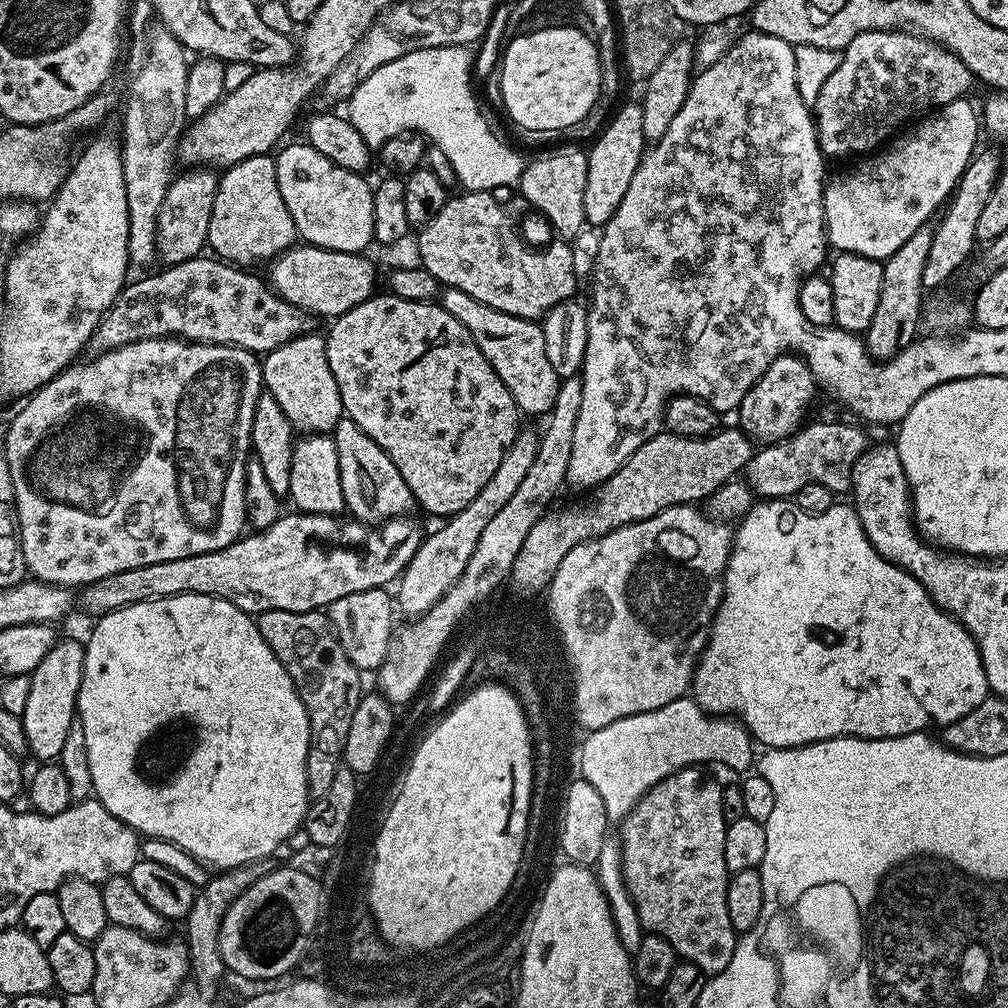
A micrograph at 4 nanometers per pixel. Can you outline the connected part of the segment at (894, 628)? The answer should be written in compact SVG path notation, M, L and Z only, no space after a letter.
M764 498L759 502L753 503L751 510L735 525L732 538L732 552L728 555L728 565L724 571L724 597L720 600L720 608L716 612L716 617L712 620L712 631L708 633L708 644L704 647L704 653L700 655L700 659L696 661L696 671L692 673L690 692L697 706L703 712L717 718L735 718L739 720L748 729L748 733L751 734L753 741L757 745L764 744L763 747L765 749L770 749L800 748L803 744L813 744L819 740L829 740L839 736L857 736L863 740L881 740L882 738L898 738L899 736L923 732L932 728L943 730L946 726L958 722L958 718L966 718L966 714L970 714L970 710L974 710L974 706L982 706L982 702L990 694L990 689L986 682L986 670L982 666L982 658L974 638L949 612L944 612L933 602L930 594L926 594L924 587L914 577L906 574L906 570L894 566L894 562L888 562L882 554L878 554L878 550L874 550L870 538L866 538L866 530L862 528L862 522L851 503L845 502L845 504L840 504L840 502L833 502L830 510L822 510L822 514L806 514L806 510L802 510L791 499L769 500Z

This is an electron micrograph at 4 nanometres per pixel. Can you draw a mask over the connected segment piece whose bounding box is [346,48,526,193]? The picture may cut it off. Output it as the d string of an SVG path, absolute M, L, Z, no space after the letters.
M423 48L402 54L402 58L378 66L361 82L347 101L346 115L373 150L403 132L429 136L428 140L450 160L461 189L495 193L496 188L519 185L525 157L503 144L480 113L472 93L473 62L471 51L465 56L444 56L441 48Z

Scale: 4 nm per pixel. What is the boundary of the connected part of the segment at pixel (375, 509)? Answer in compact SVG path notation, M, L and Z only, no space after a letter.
M341 418L337 422L334 439L345 509L365 524L407 517L411 513L408 511L414 508L414 501L410 486L406 486L402 474L398 474L398 466L394 466L394 462L390 462L383 450L352 420Z

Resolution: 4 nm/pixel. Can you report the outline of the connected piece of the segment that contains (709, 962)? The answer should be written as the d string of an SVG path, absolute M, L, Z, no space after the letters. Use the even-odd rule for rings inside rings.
M700 766L684 768L681 772L676 772L672 776L667 776L662 782L658 782L649 792L630 810L630 814L619 821L618 839L620 842L620 853L622 854L622 874L624 875L624 885L626 890L630 890L630 898L638 910L638 918L642 922L644 932L666 938L670 946L674 946L677 957L680 960L688 960L694 966L698 966L705 974L715 974L726 970L730 966L730 958L734 958L734 950L738 934L734 926L730 926L730 914L726 910L726 890L728 889L729 871L726 866L726 830L728 821L722 814L722 794L724 789L721 781L716 781L714 777L707 776L705 769Z

